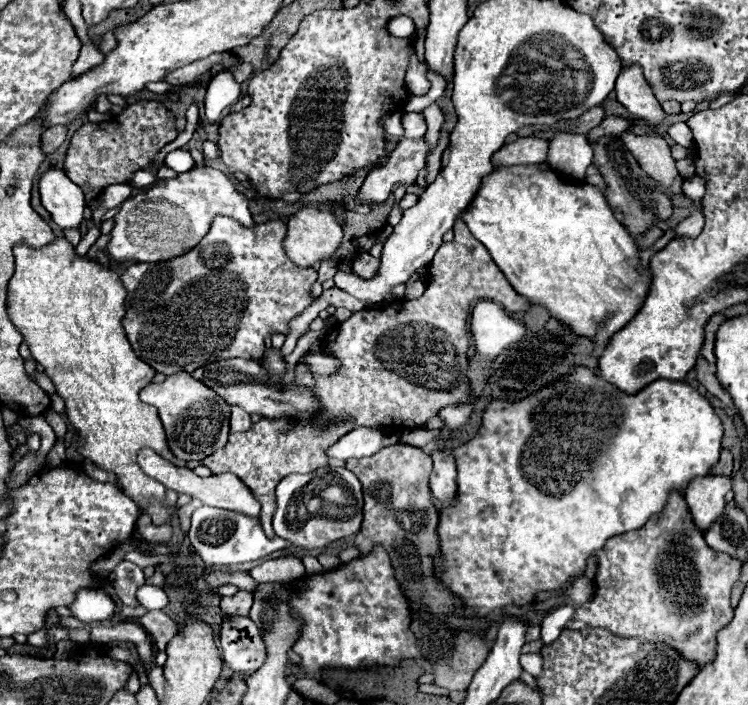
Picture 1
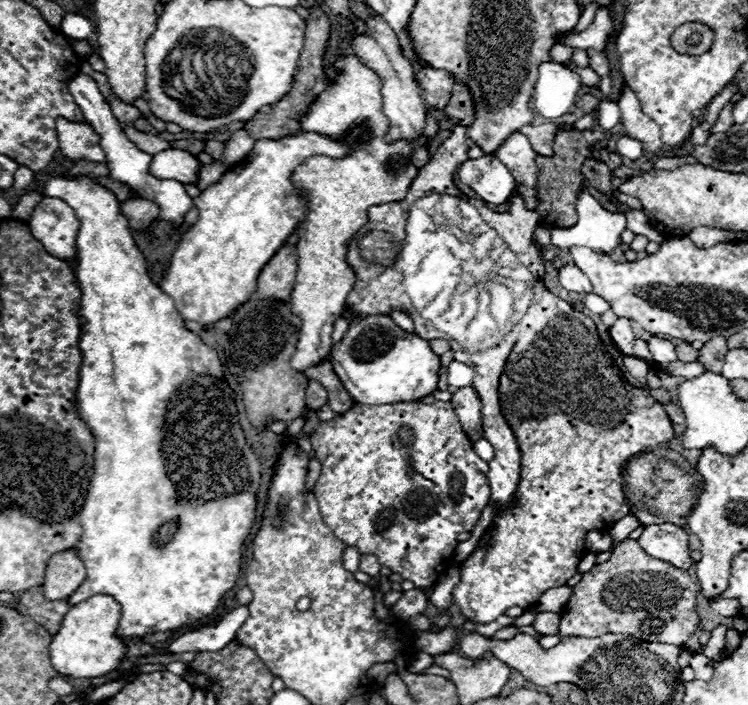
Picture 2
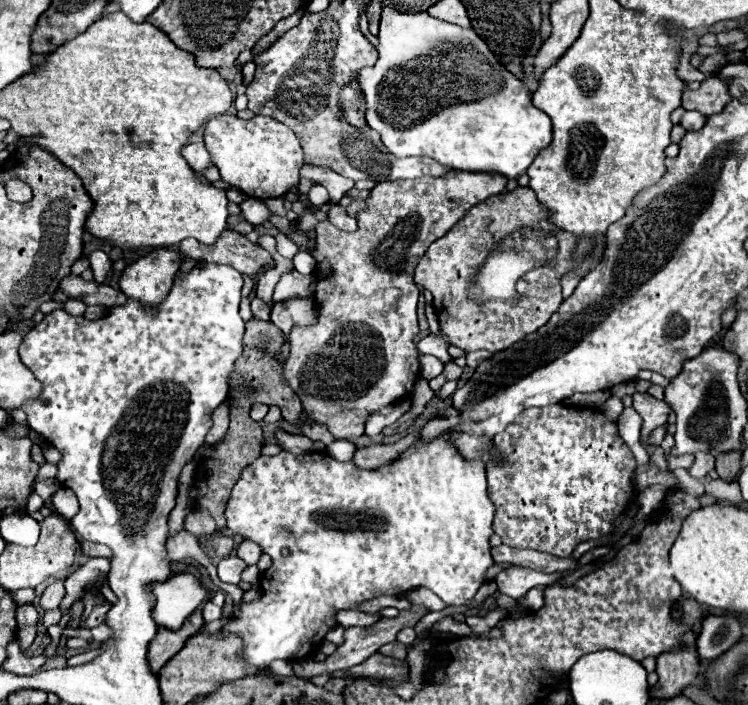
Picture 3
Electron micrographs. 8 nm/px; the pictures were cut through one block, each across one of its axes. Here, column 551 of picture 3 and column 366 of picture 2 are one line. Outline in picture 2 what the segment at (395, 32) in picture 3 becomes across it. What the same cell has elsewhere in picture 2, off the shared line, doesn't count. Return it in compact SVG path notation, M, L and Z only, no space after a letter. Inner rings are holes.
M360 124L352 128L344 140L332 140L316 132L300 132L292 138L280 140L258 140L254 144L254 150L242 164L232 166L216 184L202 190L202 194L194 198L194 204L200 212L198 220L178 242L178 248L172 254L172 262L166 270L166 278L162 278L160 282L162 292L166 292L174 300L180 316L184 320L200 322L206 330L208 324L226 318L238 304L246 302L256 290L256 280L262 268L274 258L274 254L284 246L286 238L294 232L296 224L306 216L308 198L302 196L292 184L294 168L302 164L308 156L322 154L330 158L344 158L352 150L358 150L364 142L368 142L368 138L368 124Z

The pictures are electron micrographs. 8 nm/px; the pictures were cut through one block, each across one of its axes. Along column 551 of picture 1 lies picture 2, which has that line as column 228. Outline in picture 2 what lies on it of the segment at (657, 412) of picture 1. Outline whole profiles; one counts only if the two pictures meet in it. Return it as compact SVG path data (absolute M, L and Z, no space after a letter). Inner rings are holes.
M52 178L44 186L44 196L60 198L68 202L80 220L80 230L76 238L78 248L78 268L76 278L82 290L82 308L80 314L86 318L86 326L82 330L82 336L78 340L80 352L82 352L82 366L80 366L80 384L76 394L76 404L80 416L88 422L94 438L96 438L96 458L94 458L94 478L90 482L86 502L80 510L80 526L82 526L82 538L76 546L78 558L82 558L82 564L86 568L86 580L78 586L76 594L70 596L70 606L88 600L96 594L108 594L120 602L120 626L118 626L118 638L144 638L148 634L156 632L170 632L176 628L182 628L184 624L190 624L194 620L200 620L204 616L210 616L222 596L236 584L240 576L240 562L242 562L242 546L244 540L254 524L254 512L256 512L256 494L260 488L260 460L254 454L254 450L248 446L244 432L238 422L238 412L234 404L234 392L226 384L222 374L222 362L218 358L218 352L210 346L206 346L198 334L184 328L184 320L178 314L172 298L168 298L148 276L148 266L134 244L134 238L128 228L128 220L124 214L120 214L120 202L114 198L112 192L108 192L104 186L94 184L88 178L68 180L68 178Z

